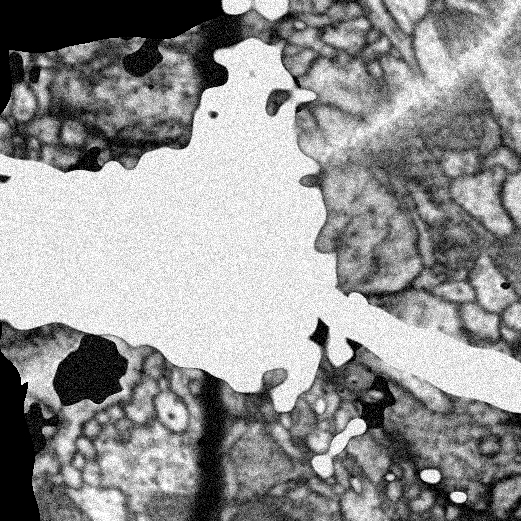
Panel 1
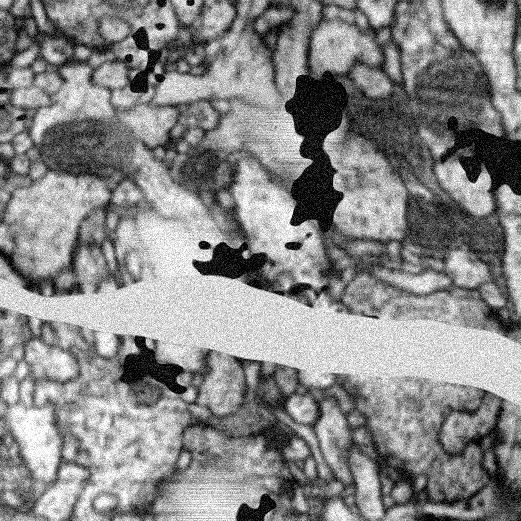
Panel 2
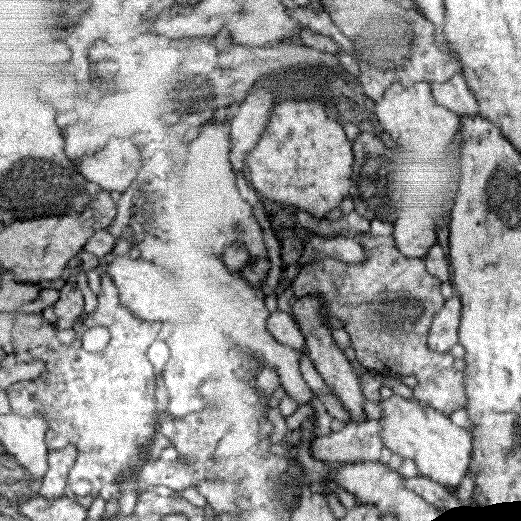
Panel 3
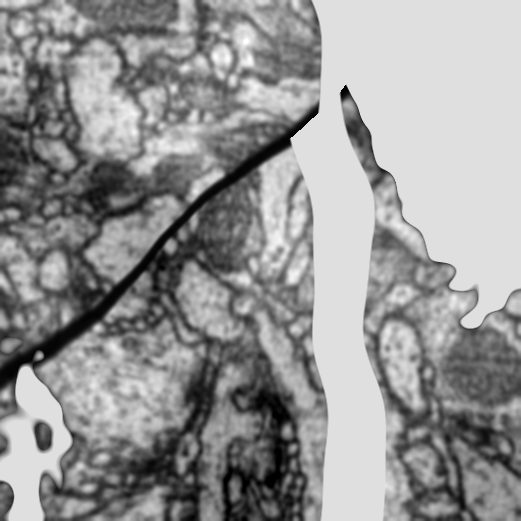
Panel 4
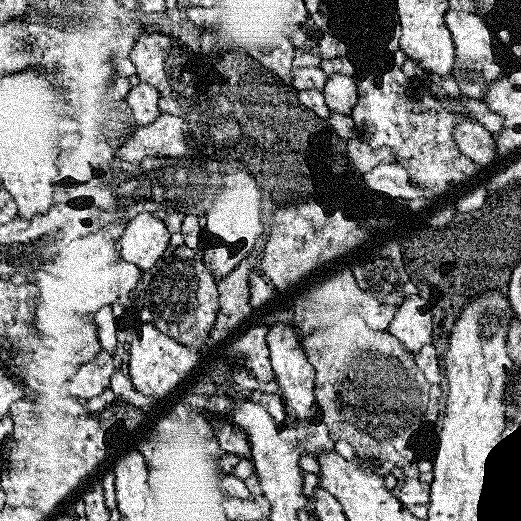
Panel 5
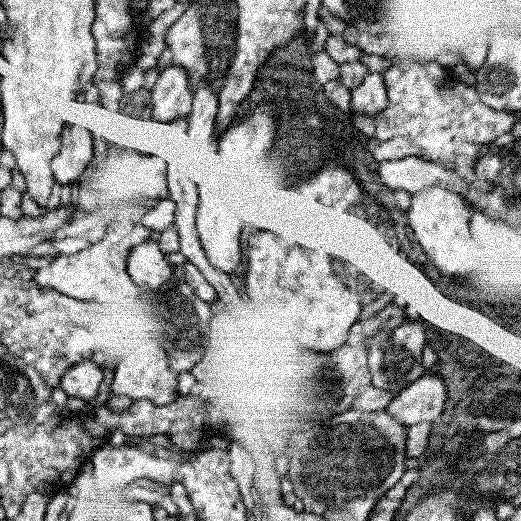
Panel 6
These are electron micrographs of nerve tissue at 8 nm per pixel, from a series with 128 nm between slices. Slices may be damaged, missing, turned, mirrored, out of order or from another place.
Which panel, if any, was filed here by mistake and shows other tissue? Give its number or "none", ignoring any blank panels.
none

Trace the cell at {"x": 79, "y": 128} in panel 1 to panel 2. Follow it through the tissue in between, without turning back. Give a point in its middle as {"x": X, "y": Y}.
{"x": 41, "y": 19}

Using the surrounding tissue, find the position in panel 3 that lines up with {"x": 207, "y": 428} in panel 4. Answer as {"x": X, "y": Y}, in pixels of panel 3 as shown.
{"x": 167, "y": 415}

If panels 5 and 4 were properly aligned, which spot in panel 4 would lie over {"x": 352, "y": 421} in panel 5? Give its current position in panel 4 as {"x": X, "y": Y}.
{"x": 459, "y": 388}

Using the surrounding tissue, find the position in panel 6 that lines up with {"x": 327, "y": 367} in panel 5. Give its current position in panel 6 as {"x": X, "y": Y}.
{"x": 301, "y": 436}

